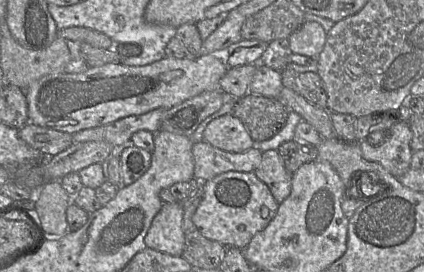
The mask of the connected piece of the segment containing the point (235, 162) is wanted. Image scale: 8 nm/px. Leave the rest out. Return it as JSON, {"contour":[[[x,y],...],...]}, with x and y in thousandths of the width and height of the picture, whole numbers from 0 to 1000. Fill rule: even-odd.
{"contour":[[[481,515],[455,529],[453,566],[458,658],[467,665],[486,665],[542,629],[599,632],[618,574],[601,540],[571,563],[550,563],[502,540]]]}

